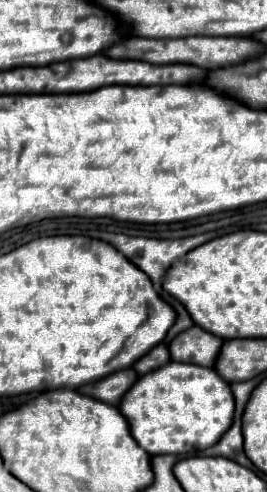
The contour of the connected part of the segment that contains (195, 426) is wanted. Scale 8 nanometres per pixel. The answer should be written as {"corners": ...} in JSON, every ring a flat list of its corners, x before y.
{"corners":[[169,362,167,366,161,366,159,370,139,376,137,382,131,386,131,390,123,396,117,408,125,416,131,436,147,454,151,456,187,454,187,452,205,450,213,446,227,432,227,426,231,426,233,422,235,400,233,400,229,384,223,382,223,378,219,378,219,374,215,374,213,368,203,368,195,364,183,364,183,362]]}

